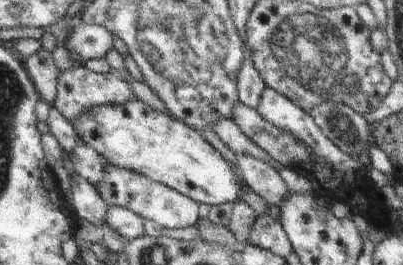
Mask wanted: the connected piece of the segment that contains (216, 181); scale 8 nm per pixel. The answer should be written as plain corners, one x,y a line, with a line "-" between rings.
140,99
128,101
124,105
104,105
96,107
90,113
80,115
76,123
72,124
79,136
79,140
104,157
112,165
126,167
140,175
150,177
152,181
168,185
171,189
194,199
198,204
220,205
228,202
235,204
245,192
242,185
245,180
241,171
236,171
232,163
217,151
195,128
176,121
174,117
154,111
148,103

